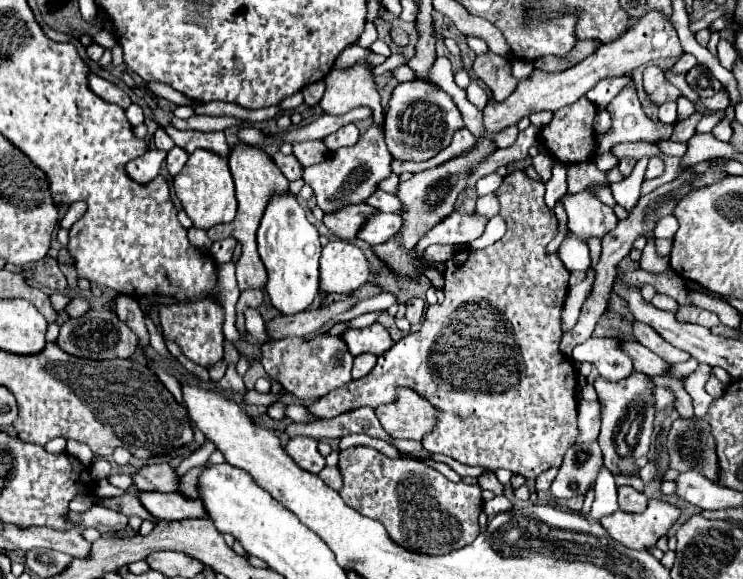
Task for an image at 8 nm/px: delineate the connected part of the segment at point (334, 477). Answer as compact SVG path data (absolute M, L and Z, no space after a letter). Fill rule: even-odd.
M326 466L320 474L318 474L332 490L336 490L336 492L340 492L340 488L342 488L342 474L340 474L340 470L338 468L332 468L332 466Z

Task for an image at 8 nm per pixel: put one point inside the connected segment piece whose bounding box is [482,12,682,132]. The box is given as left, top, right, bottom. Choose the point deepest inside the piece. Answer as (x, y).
(652, 38)

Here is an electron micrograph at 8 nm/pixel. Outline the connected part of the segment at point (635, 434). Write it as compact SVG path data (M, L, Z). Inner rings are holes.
M632 372L628 378L620 382L608 382L606 378L596 376L594 378L594 390L598 394L600 402L600 414L602 414L602 426L600 426L600 448L604 454L604 466L612 474L634 474L634 460L648 454L650 448L650 436L652 436L652 422L654 422L654 402L652 402L652 390L656 388L654 382L640 374Z

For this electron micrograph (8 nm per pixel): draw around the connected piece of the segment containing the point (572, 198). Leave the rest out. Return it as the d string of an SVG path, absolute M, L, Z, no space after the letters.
M590 192L564 194L558 202L564 204L564 210L568 214L568 230L584 242L590 236L604 238L604 234L608 234L618 224L614 210L602 204Z

